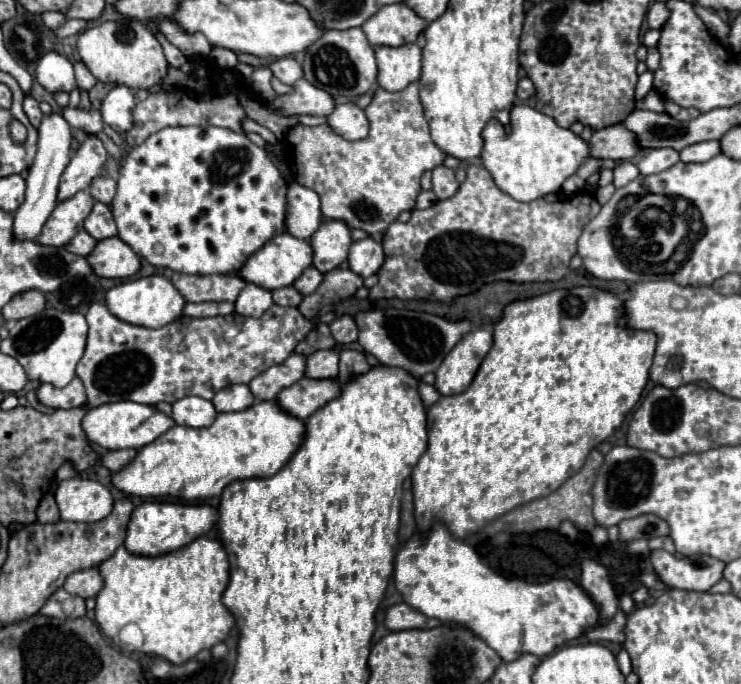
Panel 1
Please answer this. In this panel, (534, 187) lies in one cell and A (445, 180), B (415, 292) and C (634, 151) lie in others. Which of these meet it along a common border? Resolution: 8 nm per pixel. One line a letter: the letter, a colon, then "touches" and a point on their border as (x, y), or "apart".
A: apart
B: touches (503, 191)
C: touches (588, 148)

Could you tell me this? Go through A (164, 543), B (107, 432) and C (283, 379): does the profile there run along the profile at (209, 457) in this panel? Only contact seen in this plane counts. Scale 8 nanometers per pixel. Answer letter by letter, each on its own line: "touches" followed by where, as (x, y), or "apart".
A: touches (192, 501)
B: touches (155, 438)
C: touches (264, 400)

